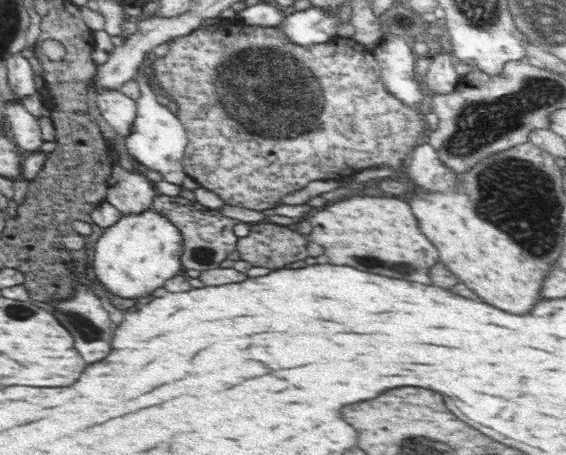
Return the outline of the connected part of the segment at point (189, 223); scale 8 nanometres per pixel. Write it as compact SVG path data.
M156 196L152 209L165 216L174 226L180 229L183 237L184 252L181 258L184 270L211 270L219 268L219 262L223 262L237 244L237 236L233 234L235 220L221 216L217 210L208 209L199 205L197 201L191 202L181 196Z

